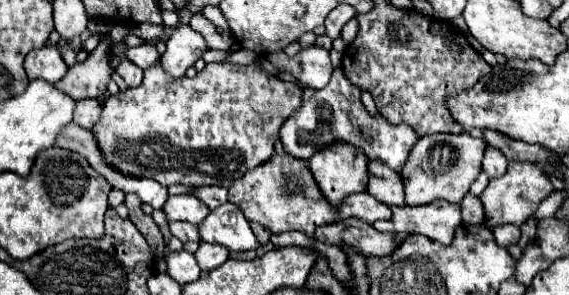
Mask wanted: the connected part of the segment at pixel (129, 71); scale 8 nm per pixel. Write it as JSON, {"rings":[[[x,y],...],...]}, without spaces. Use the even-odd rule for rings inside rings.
{"rings":[[[123,60],[123,62],[117,66],[117,74],[127,82],[129,88],[139,86],[141,80],[143,80],[143,70],[137,68],[137,66],[135,66],[133,62],[129,62],[129,60]]]}

